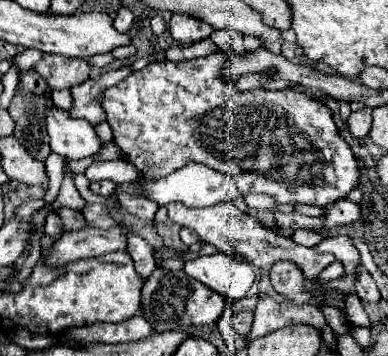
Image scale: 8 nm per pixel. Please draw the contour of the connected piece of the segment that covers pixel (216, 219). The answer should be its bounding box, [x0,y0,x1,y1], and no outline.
[165,203,335,281]

